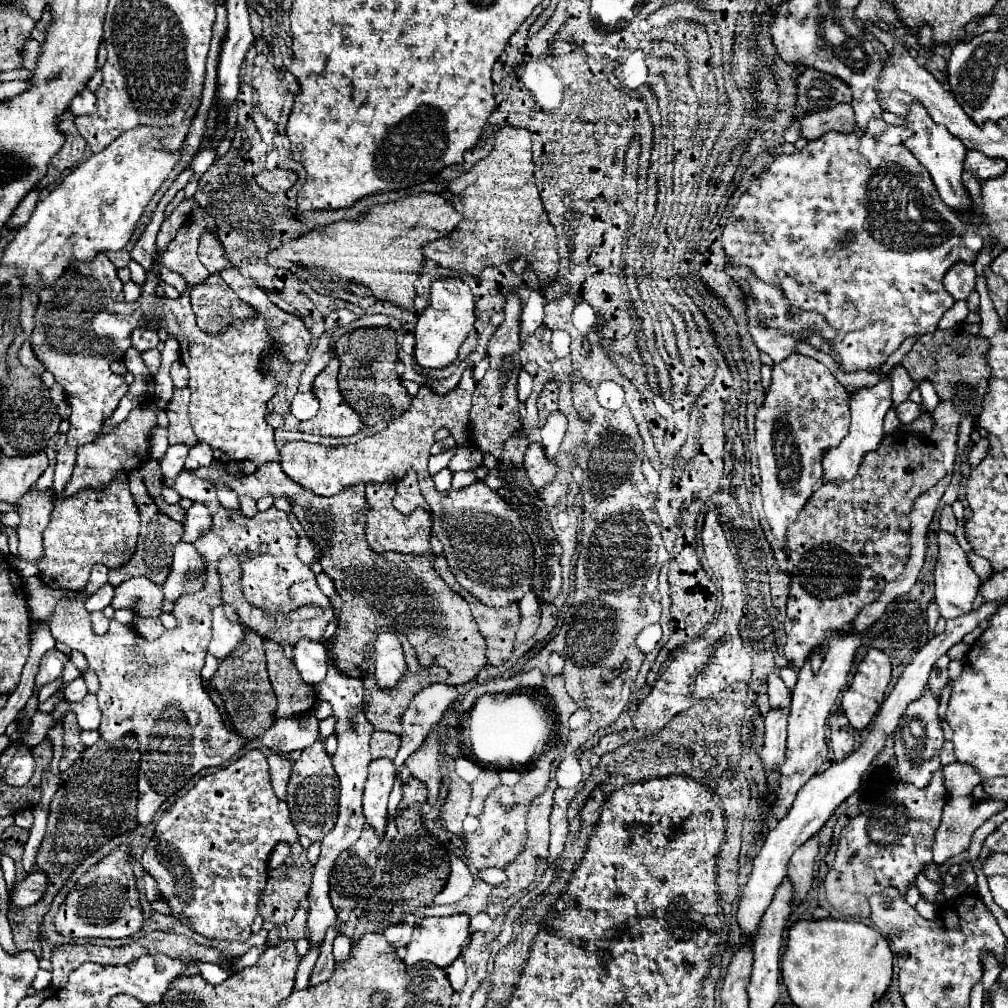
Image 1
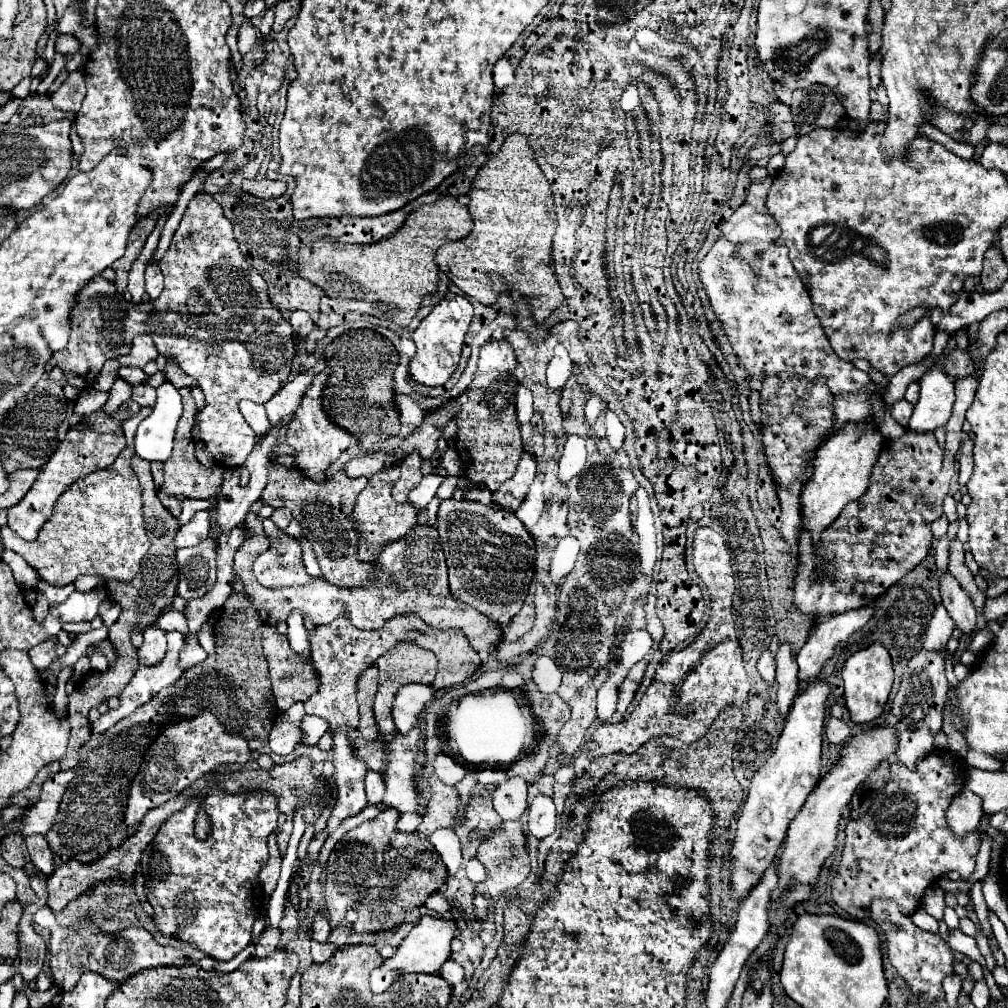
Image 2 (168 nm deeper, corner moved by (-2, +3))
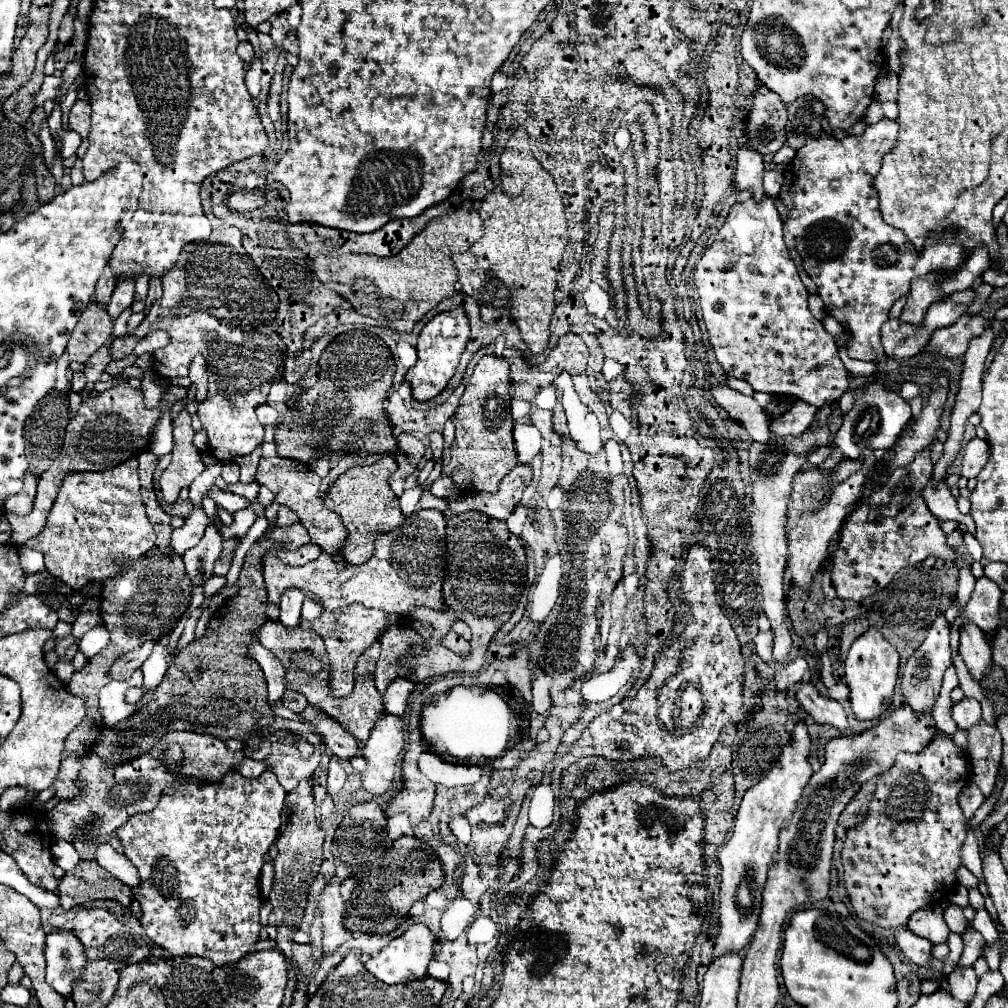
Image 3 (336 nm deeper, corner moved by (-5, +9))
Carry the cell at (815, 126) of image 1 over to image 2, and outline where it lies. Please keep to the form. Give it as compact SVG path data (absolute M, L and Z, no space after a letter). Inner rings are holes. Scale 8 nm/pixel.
M773 102L767 112L767 124L771 126L771 140L773 142L783 142L789 136L795 136L795 124L793 124L793 114L789 106L781 102Z

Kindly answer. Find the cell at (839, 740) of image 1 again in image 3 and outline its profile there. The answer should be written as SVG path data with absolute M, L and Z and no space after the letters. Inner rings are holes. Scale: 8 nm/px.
M810 682L802 684L802 688L798 690L796 698L800 700L800 704L804 706L804 710L818 724L832 724L840 732L844 732L848 728L848 718L846 718L846 712L842 708L842 704L836 702L836 700L828 700L824 696L820 696L818 690Z

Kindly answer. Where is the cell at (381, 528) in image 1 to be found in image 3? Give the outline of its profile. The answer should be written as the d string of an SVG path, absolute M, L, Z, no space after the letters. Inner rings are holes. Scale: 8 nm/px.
M384 456L382 460L370 464L370 466L352 466L344 474L336 478L336 482L330 486L324 504L338 512L342 516L344 526L348 528L348 540L344 544L342 556L348 564L362 564L372 556L374 542L378 534L384 534L398 524L404 522L404 514L400 510L398 498L392 492L388 478L398 470L398 464L392 456Z

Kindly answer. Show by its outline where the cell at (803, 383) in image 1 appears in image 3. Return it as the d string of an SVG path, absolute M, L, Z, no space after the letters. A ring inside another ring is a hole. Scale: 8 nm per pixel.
M772 394L768 406L764 408L764 412L766 412L766 416L768 416L768 422L778 420L780 416L784 416L784 414L790 410L792 404L794 404L794 398L784 396L784 394Z

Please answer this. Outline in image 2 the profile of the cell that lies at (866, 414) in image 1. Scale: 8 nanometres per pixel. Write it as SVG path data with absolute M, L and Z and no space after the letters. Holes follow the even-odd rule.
M847 424L845 430L831 436L817 458L813 460L813 476L805 482L801 492L801 524L811 534L811 542L817 544L821 532L841 514L847 502L853 502L869 488L871 468L875 466L883 448L883 436L873 432L873 424Z

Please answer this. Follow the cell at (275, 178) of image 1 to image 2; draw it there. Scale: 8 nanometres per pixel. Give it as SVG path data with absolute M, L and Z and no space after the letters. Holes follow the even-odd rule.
M243 180L241 190L261 198L261 200L271 200L271 198L279 198L287 188L285 180Z

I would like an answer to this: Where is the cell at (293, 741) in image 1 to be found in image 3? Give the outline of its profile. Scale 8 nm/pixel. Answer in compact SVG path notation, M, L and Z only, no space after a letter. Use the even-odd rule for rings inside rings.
M286 690L286 692L284 692L284 696L282 696L282 704L284 704L286 708L294 710L294 712L302 712L302 710L308 706L304 694L294 692L294 690Z

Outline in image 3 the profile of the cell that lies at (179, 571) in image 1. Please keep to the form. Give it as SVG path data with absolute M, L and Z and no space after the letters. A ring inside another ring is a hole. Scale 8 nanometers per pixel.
M220 518L210 520L202 540L196 548L184 552L182 560L186 564L186 576L192 580L192 586L204 586L206 580L214 574L214 562L218 560L224 544L224 536L220 532Z

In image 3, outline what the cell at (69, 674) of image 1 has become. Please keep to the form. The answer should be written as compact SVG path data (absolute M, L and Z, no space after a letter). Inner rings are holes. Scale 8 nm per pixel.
M104 626L92 628L92 630L90 630L88 634L84 634L84 638L78 642L80 652L82 652L86 658L96 656L106 644L108 644L108 632L104 630Z

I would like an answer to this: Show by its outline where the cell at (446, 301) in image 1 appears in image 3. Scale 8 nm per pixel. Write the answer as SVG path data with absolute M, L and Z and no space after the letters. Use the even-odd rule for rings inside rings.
M462 304L450 312L436 314L430 322L424 324L416 344L418 362L406 372L406 380L412 384L412 396L416 400L430 400L446 388L448 380L454 376L460 364L460 356L466 348L468 336L470 336L470 322Z

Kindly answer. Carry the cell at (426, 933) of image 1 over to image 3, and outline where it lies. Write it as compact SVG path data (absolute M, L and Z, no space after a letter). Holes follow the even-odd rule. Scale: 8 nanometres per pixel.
M412 924L402 936L394 938L384 950L380 950L378 954L370 956L370 960L366 960L366 970L370 974L374 974L380 982L384 984L404 984L404 982L412 982L412 980L420 980L426 976L428 964L434 958L434 944L436 944L436 936L434 932L424 926L424 924Z

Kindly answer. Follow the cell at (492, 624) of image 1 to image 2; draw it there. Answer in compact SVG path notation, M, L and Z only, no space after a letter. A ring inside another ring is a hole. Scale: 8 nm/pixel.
M247 514L243 524L251 532L255 532L255 536L251 540L245 540L245 544L237 550L233 570L243 580L249 598L255 602L257 612L261 614L263 622L269 626L275 626L279 620L287 620L293 608L299 608L303 614L309 614L315 620L315 624L329 624L335 618L347 614L351 618L351 624L363 630L381 628L385 620L397 614L417 614L423 622L427 622L427 626L433 626L437 630L449 630L449 628L461 630L477 652L483 652L483 650L495 652L501 640L499 626L495 626L487 616L473 610L471 606L451 598L449 584L447 584L447 564L445 564L445 556L443 556L435 526L417 524L413 528L413 534L403 536L401 540L389 542L381 550L375 562L371 580L365 586L339 588L325 582L323 578L313 578L309 586L289 586L285 590L267 590L253 576L253 562L259 554L271 548L271 542L267 536L263 536L261 518L257 514Z

